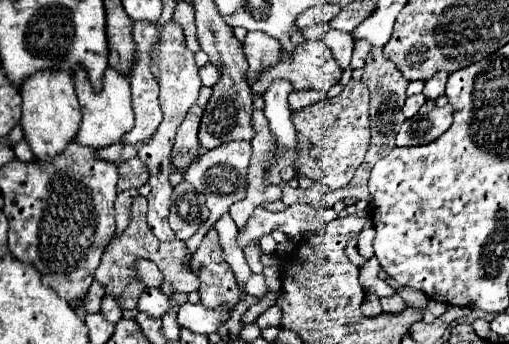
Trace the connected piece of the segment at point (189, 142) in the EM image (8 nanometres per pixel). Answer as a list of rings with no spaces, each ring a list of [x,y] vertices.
[[[202,88],[198,102],[190,108],[190,112],[186,114],[184,122],[178,128],[176,134],[176,142],[172,146],[172,166],[178,172],[184,172],[194,160],[200,158],[200,144],[198,144],[198,126],[200,126],[200,118],[206,106],[206,100],[210,98],[212,88]]]

